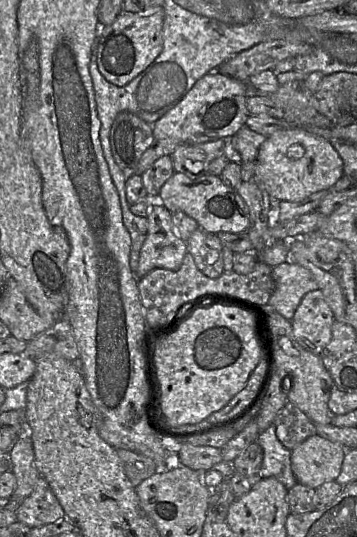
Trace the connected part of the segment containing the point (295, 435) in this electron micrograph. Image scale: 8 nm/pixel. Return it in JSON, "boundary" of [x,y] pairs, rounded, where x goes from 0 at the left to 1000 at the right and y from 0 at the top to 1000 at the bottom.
{"boundary":[[[815,749],[801,750],[765,788],[779,819],[810,838],[888,804],[882,790]]]}

